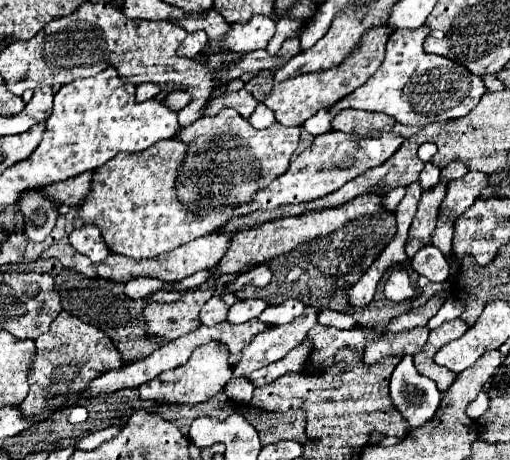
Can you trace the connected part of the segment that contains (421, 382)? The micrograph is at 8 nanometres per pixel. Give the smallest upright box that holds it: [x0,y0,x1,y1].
[389,369,441,429]

